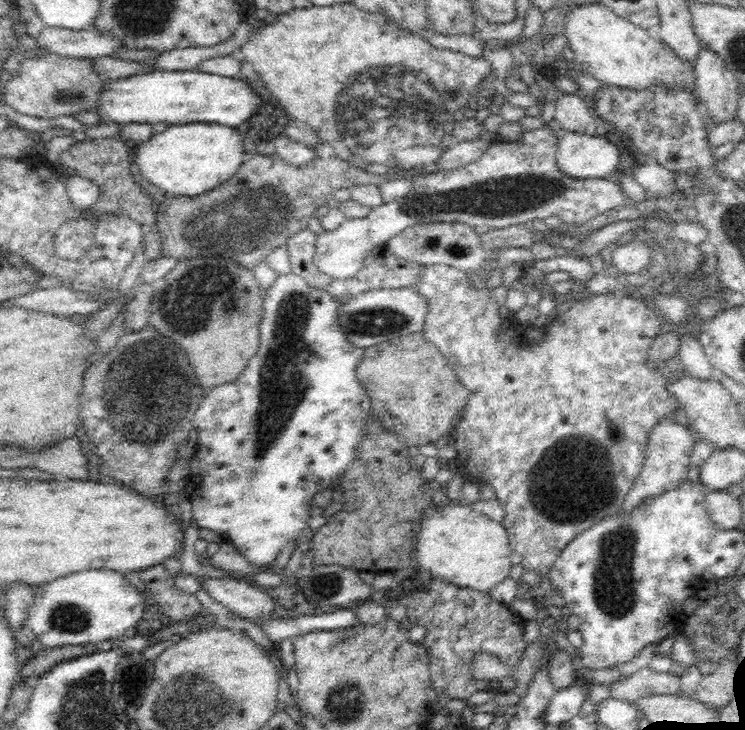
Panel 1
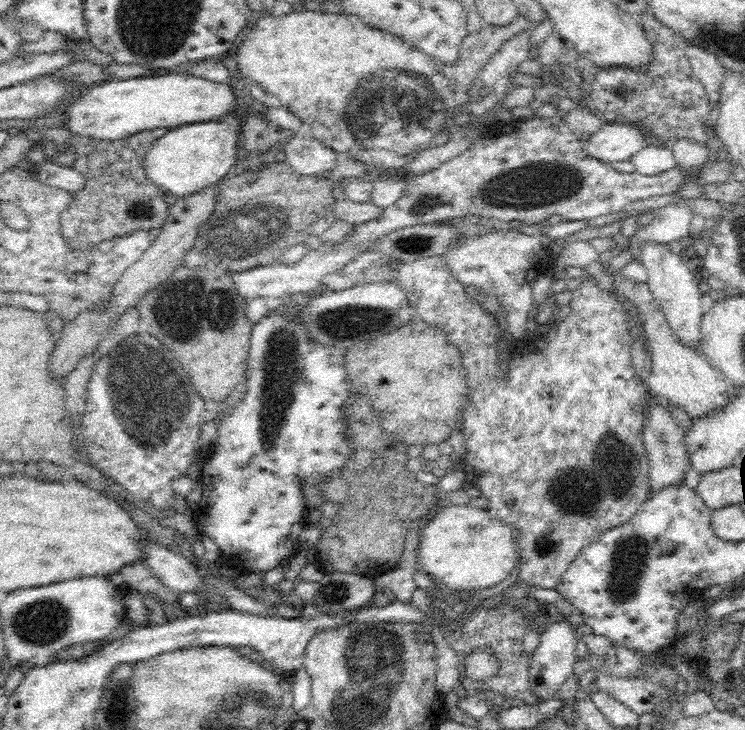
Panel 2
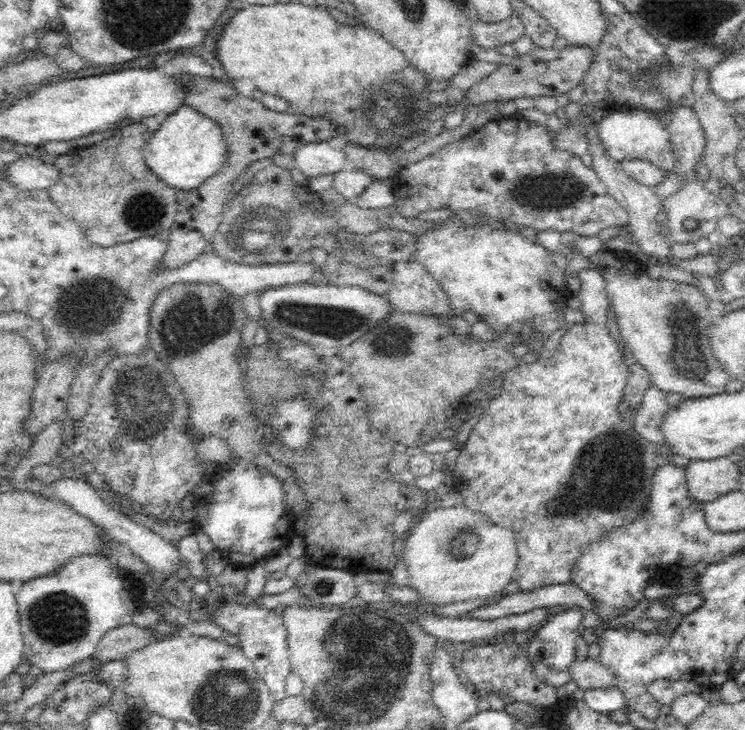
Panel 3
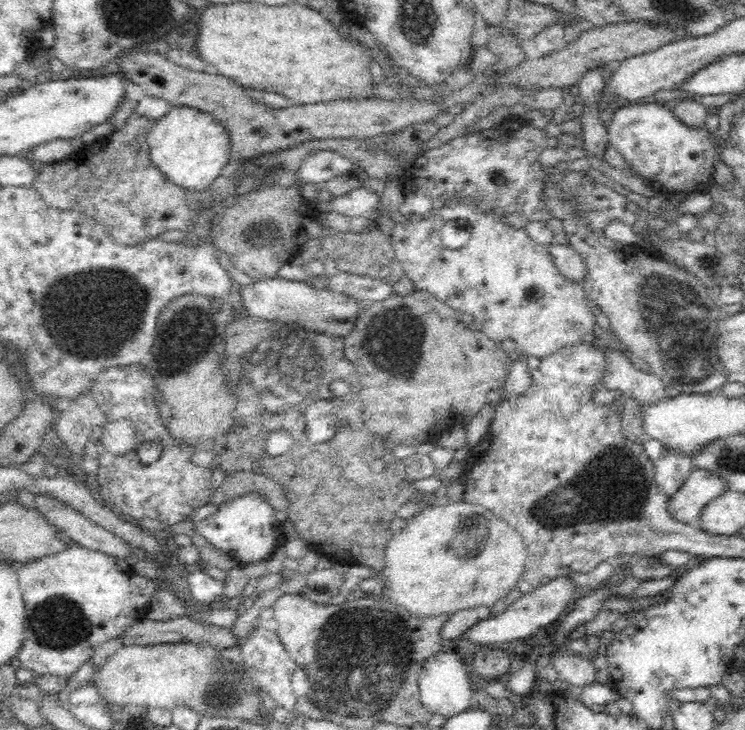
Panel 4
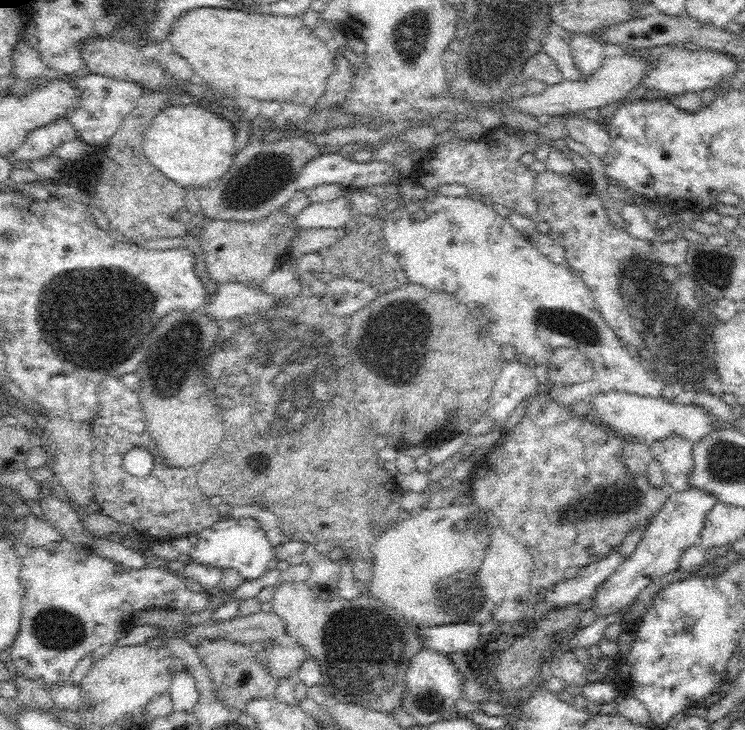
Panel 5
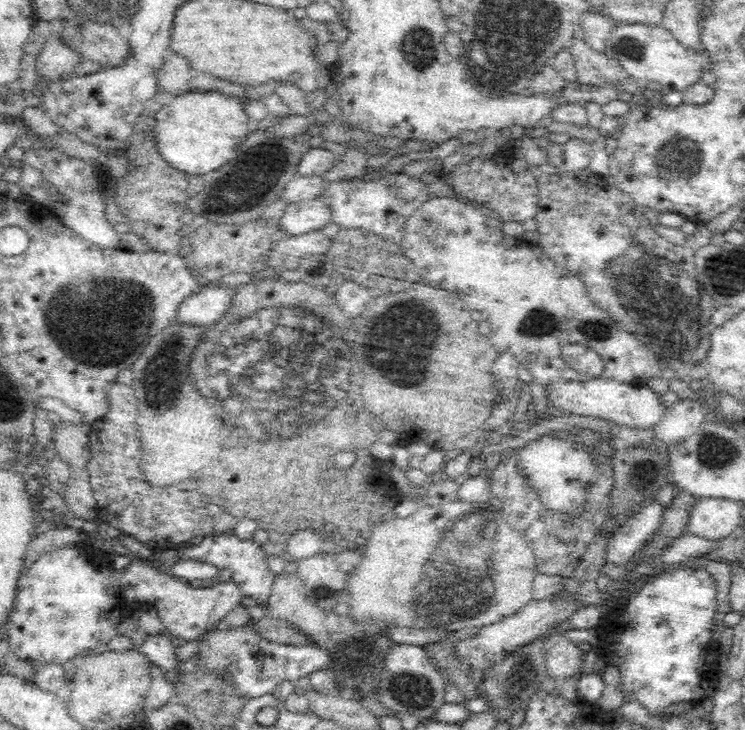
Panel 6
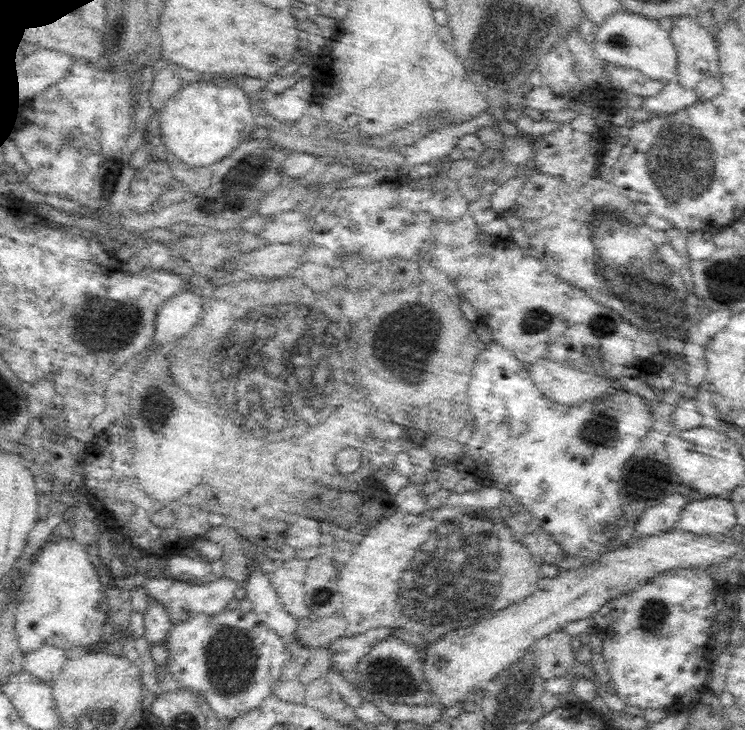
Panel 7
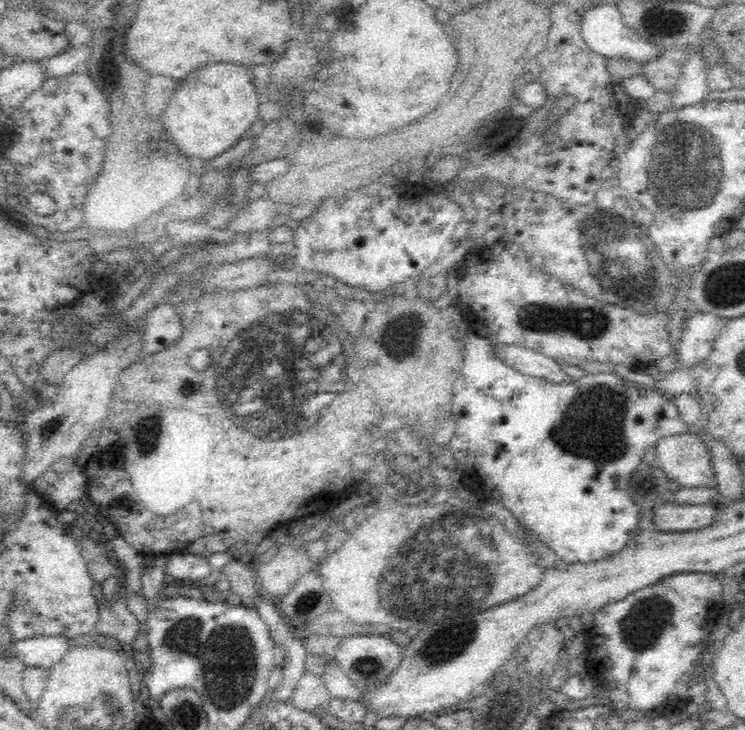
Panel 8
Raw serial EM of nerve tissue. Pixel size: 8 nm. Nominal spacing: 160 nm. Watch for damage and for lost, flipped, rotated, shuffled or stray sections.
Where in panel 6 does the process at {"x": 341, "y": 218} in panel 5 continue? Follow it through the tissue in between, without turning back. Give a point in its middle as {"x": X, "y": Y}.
{"x": 310, "y": 215}

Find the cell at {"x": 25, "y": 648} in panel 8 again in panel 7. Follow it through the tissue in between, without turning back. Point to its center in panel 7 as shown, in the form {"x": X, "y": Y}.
{"x": 46, "y": 663}

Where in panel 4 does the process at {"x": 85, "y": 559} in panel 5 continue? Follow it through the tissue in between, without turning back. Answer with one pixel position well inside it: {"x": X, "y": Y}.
{"x": 76, "y": 599}

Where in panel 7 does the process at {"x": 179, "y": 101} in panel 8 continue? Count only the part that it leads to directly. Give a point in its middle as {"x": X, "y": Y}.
{"x": 202, "y": 124}

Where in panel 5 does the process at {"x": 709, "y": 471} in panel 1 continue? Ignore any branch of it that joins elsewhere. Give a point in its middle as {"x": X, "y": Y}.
{"x": 678, "y": 527}

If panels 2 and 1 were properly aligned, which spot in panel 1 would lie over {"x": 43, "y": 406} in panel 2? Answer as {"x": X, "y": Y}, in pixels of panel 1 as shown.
{"x": 35, "y": 415}

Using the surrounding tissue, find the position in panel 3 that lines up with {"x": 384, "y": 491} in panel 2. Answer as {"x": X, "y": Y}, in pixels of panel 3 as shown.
{"x": 378, "y": 490}

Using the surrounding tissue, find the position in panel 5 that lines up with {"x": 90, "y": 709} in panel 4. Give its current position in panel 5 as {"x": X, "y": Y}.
{"x": 90, "y": 713}

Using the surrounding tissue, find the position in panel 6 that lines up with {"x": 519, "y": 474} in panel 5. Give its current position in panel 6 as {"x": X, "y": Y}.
{"x": 522, "y": 469}

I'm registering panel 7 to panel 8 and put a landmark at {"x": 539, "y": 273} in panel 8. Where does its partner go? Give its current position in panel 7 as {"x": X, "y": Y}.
{"x": 548, "y": 272}

